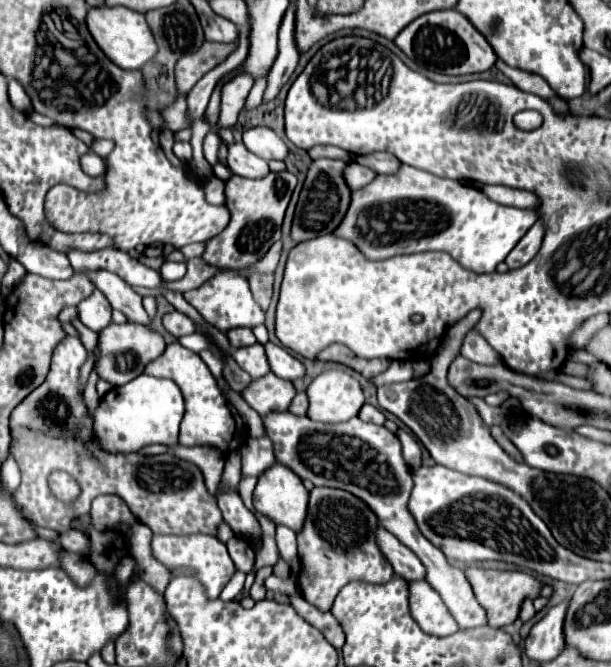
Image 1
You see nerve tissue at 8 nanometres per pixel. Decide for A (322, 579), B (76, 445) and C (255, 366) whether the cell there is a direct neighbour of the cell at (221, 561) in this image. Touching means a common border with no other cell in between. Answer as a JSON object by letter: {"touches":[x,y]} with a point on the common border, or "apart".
{"A":"apart","B":{"touches":[185,534]},"C":"apart"}

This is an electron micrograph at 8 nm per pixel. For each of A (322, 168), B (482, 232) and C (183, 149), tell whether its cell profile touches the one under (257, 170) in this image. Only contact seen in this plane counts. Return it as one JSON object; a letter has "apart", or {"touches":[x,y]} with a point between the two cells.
{"A":"apart","B":"apart","C":"apart"}

